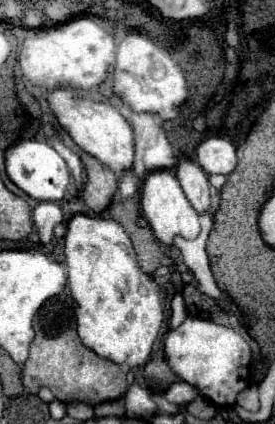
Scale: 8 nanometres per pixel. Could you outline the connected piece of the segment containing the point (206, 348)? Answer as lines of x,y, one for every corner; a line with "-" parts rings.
187,317
177,329
167,333
165,355
167,365
215,405
235,405
237,395
247,387
251,347
231,327
223,327
207,319

